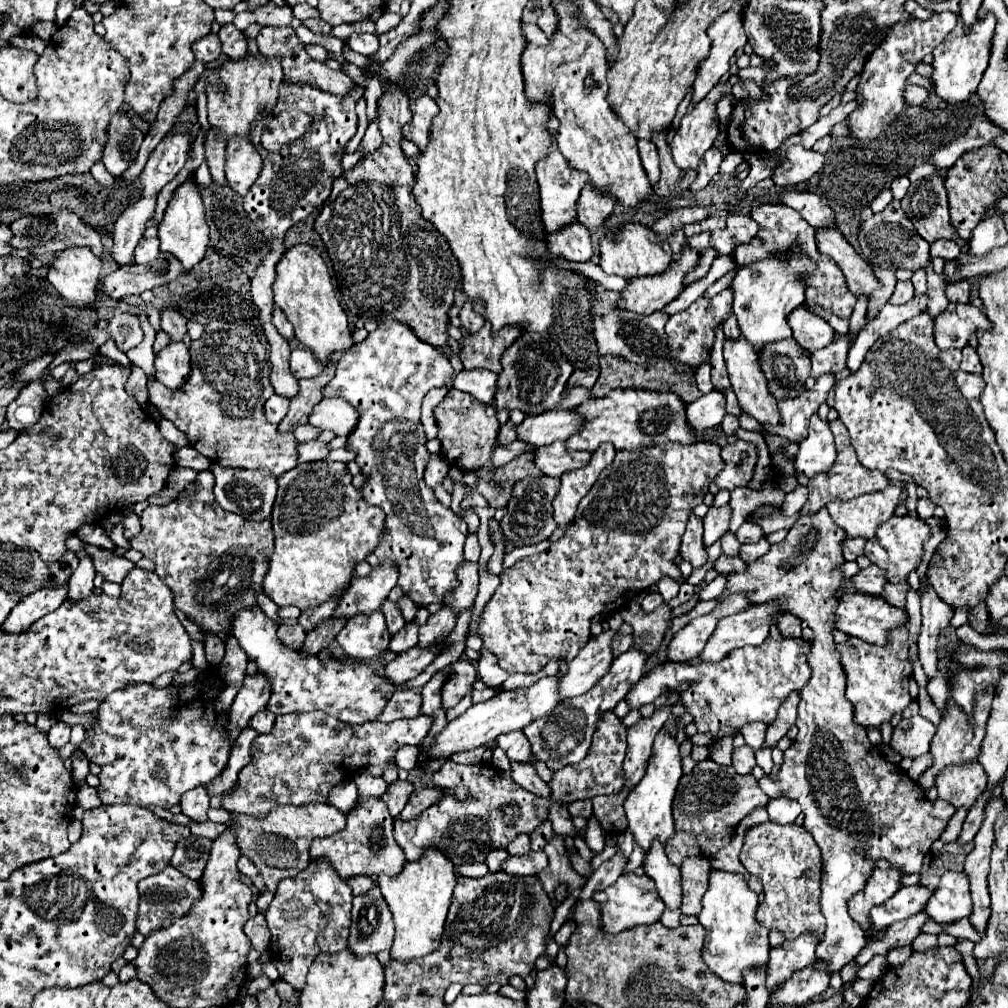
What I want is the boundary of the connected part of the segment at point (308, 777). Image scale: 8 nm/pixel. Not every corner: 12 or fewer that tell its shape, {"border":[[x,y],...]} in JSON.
{"border":[[281,714],[253,740],[229,812],[329,802],[343,778],[419,746],[429,716],[351,726]]}

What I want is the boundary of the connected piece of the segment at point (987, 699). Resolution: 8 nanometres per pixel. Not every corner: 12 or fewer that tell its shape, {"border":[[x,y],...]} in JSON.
{"border":[[993,692],[969,720],[951,698],[937,726],[919,786],[927,792],[947,766],[977,762]]}

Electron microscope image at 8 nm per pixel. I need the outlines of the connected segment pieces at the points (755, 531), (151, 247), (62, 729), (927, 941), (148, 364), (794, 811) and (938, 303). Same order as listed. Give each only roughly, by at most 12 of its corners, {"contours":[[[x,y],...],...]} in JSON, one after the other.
{"contours":[[[753,520],[735,532],[741,544],[755,544],[765,534],[759,524]],[[143,238],[135,248],[135,264],[159,256],[159,240]],[[55,722],[49,744],[61,748],[69,742],[71,726]],[[921,934],[911,946],[917,952],[937,948],[933,934]],[[144,313],[139,321],[143,341],[126,354],[155,380],[153,351],[156,332]],[[785,798],[767,804],[769,820],[775,824],[793,824],[801,814],[795,800]],[[941,288],[933,292],[927,312],[935,318],[949,306]]]}

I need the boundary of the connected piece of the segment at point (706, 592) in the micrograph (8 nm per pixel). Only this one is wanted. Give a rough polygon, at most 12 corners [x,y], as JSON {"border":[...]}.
{"border":[[719,574],[703,589],[704,601],[715,600],[725,590],[725,574]]}

